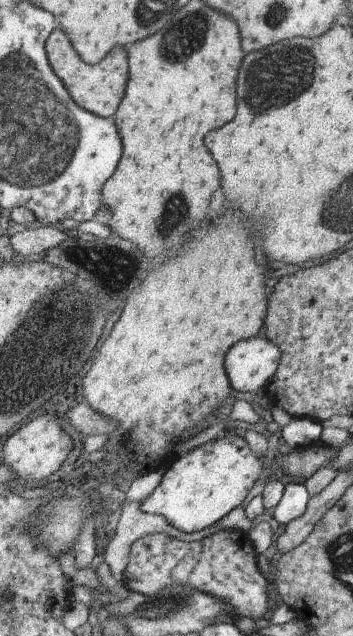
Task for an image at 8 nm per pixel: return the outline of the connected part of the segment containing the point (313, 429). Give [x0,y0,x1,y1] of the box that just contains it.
[282,417,325,450]

